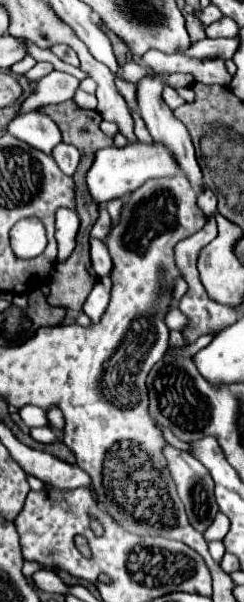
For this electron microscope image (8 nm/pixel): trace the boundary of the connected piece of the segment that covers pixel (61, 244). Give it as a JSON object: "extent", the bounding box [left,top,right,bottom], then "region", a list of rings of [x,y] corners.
{"extent":[56,207,78,261],"region":[[[60,207],[56,211],[56,241],[58,241],[58,261],[64,261],[76,247],[78,215],[74,209]]]}

